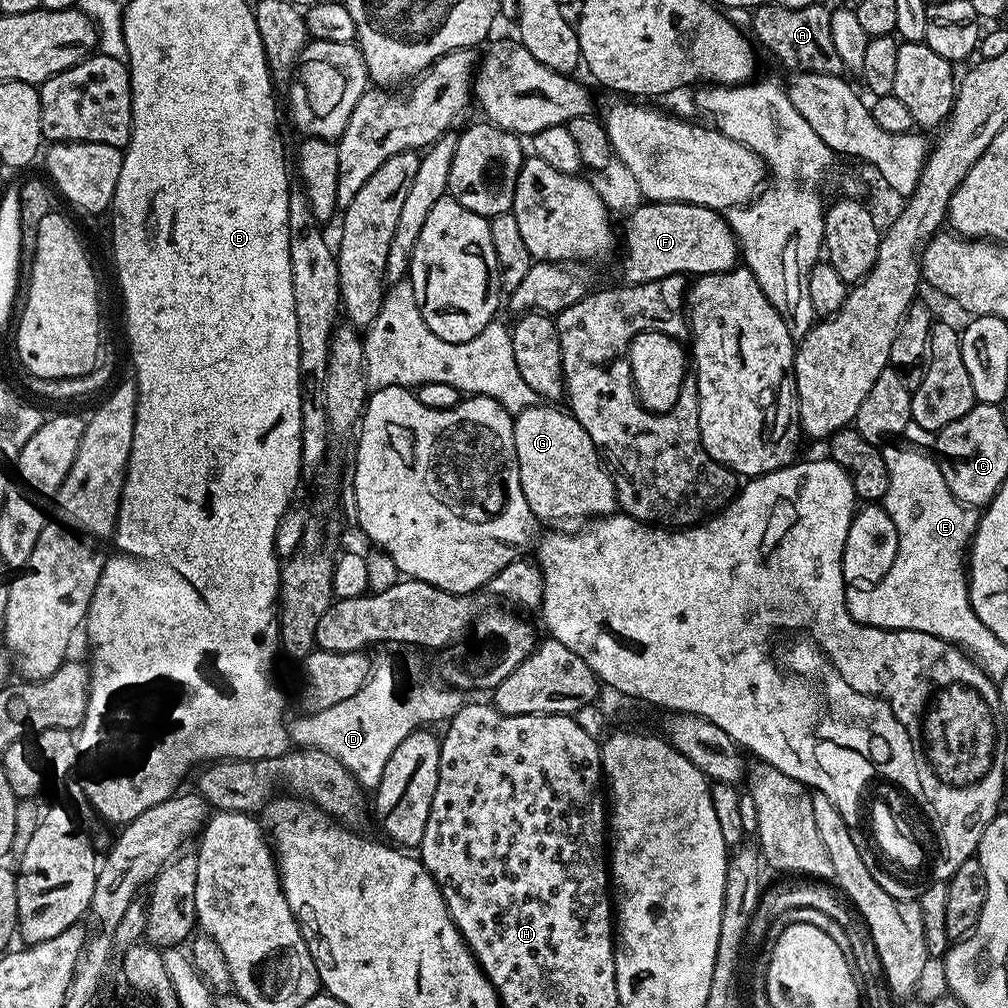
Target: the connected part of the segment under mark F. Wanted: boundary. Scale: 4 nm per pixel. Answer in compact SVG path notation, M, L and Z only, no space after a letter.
M658 200L643 202L628 212L626 219L628 221L624 224L624 236L622 232L622 248L624 244L624 276L628 279L625 281L629 285L649 284L667 276L681 274L688 278L695 278L714 272L728 272L729 269L737 267L736 235L732 233L732 227L727 219L717 209L673 200Z

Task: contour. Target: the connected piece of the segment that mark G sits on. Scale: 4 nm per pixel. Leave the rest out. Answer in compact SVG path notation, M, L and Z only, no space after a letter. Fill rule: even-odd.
M544 402L532 404L514 416L510 439L516 447L518 458L518 478L522 486L522 494L526 494L526 502L536 515L537 521L544 520L580 520L610 516L617 511L616 487L612 475L600 455L599 448L582 430L582 426L571 412L560 406L549 406Z

